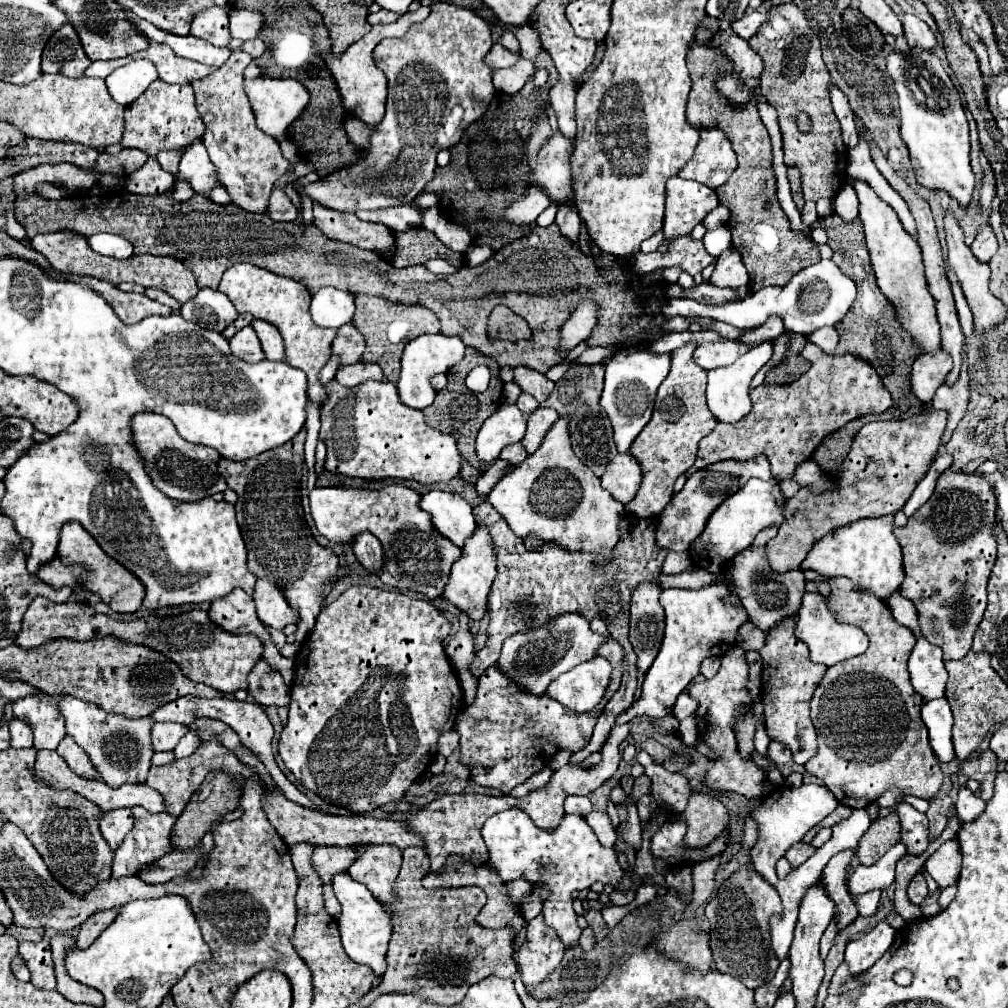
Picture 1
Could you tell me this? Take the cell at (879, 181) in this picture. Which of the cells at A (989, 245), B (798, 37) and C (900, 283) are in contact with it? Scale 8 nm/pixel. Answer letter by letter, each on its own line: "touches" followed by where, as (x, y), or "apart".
A: apart
B: touches (845, 164)
C: touches (886, 204)

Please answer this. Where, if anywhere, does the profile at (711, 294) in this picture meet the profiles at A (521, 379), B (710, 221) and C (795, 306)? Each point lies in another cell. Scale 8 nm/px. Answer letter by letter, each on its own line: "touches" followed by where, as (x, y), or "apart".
A: apart
B: apart
C: touches (709, 304)

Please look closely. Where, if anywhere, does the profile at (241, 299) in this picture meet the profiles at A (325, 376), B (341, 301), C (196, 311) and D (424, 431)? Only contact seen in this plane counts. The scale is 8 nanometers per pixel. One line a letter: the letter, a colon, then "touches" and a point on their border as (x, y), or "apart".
A: touches (321, 369)
B: touches (313, 318)
C: touches (229, 299)
D: touches (326, 394)

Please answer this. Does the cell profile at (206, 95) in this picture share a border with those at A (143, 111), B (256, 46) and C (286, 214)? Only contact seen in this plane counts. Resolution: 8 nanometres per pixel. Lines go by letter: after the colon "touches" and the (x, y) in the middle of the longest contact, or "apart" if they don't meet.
A: touches (198, 112)
B: touches (247, 52)
C: touches (268, 199)

